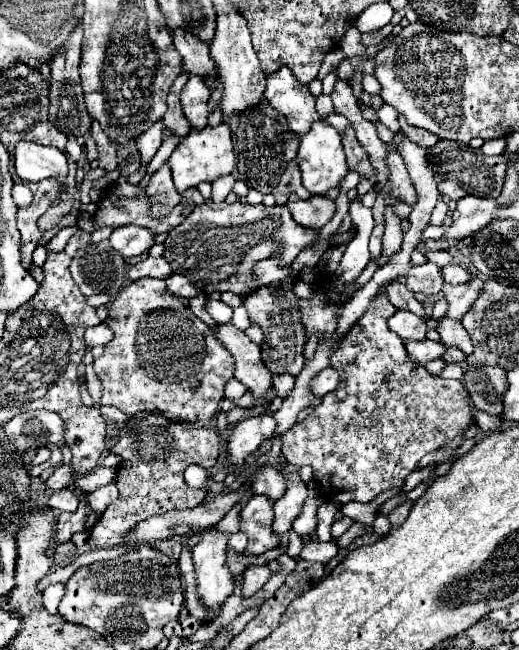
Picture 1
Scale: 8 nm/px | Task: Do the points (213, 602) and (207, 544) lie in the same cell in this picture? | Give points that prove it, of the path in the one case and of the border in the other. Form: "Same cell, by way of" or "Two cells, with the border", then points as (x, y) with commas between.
Same cell, by way of (212, 573)

